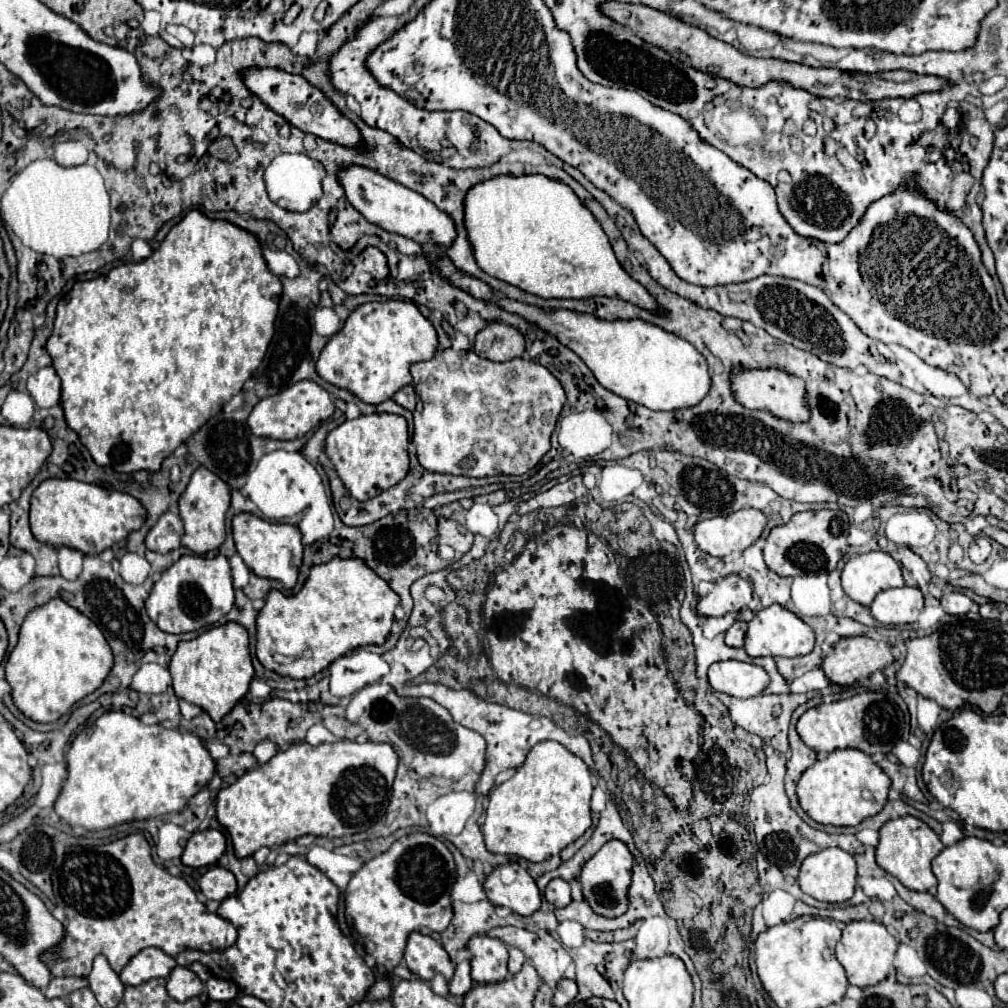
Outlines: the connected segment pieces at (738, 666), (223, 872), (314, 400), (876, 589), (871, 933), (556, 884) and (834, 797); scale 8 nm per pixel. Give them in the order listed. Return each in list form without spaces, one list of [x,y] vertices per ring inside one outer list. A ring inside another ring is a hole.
[[[730,659],[714,663],[708,669],[708,681],[714,691],[746,699],[760,695],[768,687],[770,677],[758,665]]]
[[[214,865],[202,875],[200,891],[206,895],[206,899],[222,901],[236,893],[236,877],[228,869]]]
[[[298,381],[292,387],[270,395],[266,399],[262,399],[250,413],[248,417],[248,425],[250,429],[260,435],[260,437],[270,437],[270,439],[296,439],[302,437],[304,433],[308,433],[310,429],[318,427],[322,421],[326,421],[328,417],[332,417],[334,413],[334,399],[330,397],[330,393],[326,389],[322,389],[318,383],[314,381]]]
[[[884,551],[854,555],[842,569],[842,589],[862,605],[870,605],[880,591],[890,587],[904,587],[904,579],[900,565]]]
[[[852,921],[844,927],[842,939],[836,945],[836,959],[846,969],[846,977],[850,985],[870,987],[884,981],[890,973],[894,955],[898,949],[898,939],[888,933],[888,929],[878,921]]]
[[[552,879],[544,889],[544,897],[554,907],[566,907],[572,899],[570,897],[570,885],[564,879]]]
[[[836,749],[826,759],[816,761],[804,771],[796,793],[802,809],[824,825],[858,825],[882,811],[890,789],[890,777],[878,767],[870,755],[858,749]]]

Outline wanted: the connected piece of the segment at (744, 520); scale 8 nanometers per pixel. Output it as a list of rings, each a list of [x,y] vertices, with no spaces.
[[[746,507],[724,517],[698,521],[694,527],[696,545],[714,557],[726,557],[750,547],[764,531],[766,515]]]

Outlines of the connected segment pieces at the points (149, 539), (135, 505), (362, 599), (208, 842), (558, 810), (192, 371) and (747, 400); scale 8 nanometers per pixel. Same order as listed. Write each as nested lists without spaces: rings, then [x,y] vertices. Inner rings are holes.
[[[166,511],[158,523],[146,535],[146,547],[156,553],[168,553],[180,547],[180,537],[184,533],[184,523],[178,513]]]
[[[46,479],[32,493],[30,527],[38,541],[52,547],[72,547],[82,553],[102,553],[130,531],[142,527],[146,511],[138,499],[128,493],[108,491],[96,483],[76,479]]]
[[[332,559],[322,565],[314,565],[304,587],[294,595],[284,595],[272,589],[264,607],[256,619],[256,657],[258,661],[278,675],[288,675],[292,679],[308,679],[322,669],[326,669],[334,659],[354,651],[362,645],[382,645],[394,623],[394,609],[400,597],[372,571],[362,559]]]
[[[218,829],[196,831],[182,853],[182,863],[188,867],[214,865],[226,851],[226,837]]]
[[[556,741],[536,743],[516,775],[494,787],[486,807],[482,833],[492,853],[510,853],[528,861],[558,855],[592,827],[592,777],[588,765]]]
[[[196,209],[188,211],[182,217],[182,221],[176,223],[168,231],[166,239],[150,257],[138,263],[124,263],[102,277],[96,277],[90,281],[78,281],[68,293],[68,297],[58,303],[54,331],[46,347],[52,357],[52,365],[58,377],[62,379],[62,409],[64,409],[68,427],[78,433],[80,441],[84,443],[84,447],[90,451],[92,459],[98,465],[108,465],[116,471],[126,471],[126,473],[140,471],[140,469],[158,471],[162,461],[178,445],[182,445],[190,435],[194,435],[210,417],[214,417],[226,401],[230,401],[236,393],[240,393],[242,385],[256,371],[274,335],[274,321],[278,315],[280,295],[282,295],[282,281],[278,275],[274,275],[268,269],[266,259],[262,255],[262,245],[254,233],[230,221],[210,219]]]
[[[780,367],[768,369],[732,369],[732,395],[736,401],[748,409],[760,409],[776,415],[778,419],[788,419],[792,423],[808,421],[808,391],[804,387],[804,379],[796,379],[796,375],[788,375],[788,371]]]

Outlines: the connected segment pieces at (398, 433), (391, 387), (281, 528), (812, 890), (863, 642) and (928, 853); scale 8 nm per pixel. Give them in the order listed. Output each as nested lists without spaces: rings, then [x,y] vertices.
[[[372,413],[344,421],[328,433],[326,455],[336,467],[350,495],[358,501],[372,499],[402,481],[408,473],[408,423],[402,415]]]
[[[388,299],[364,303],[350,313],[344,327],[326,343],[316,363],[316,371],[324,381],[352,391],[364,403],[378,405],[390,399],[400,387],[412,383],[410,365],[432,359],[436,347],[438,335],[434,325],[412,301]]]
[[[238,513],[232,519],[232,535],[240,557],[256,575],[278,579],[286,589],[292,589],[296,585],[298,569],[302,563],[302,535],[296,525],[270,523],[252,513]]]
[[[838,847],[822,849],[804,859],[798,883],[818,901],[844,903],[856,889],[856,861]]]
[[[866,635],[842,637],[832,653],[824,657],[822,669],[832,683],[852,685],[862,677],[872,675],[878,669],[888,667],[894,661],[890,645],[874,641]]]
[[[906,815],[888,821],[880,829],[880,843],[876,847],[876,863],[894,875],[904,887],[912,891],[928,891],[936,887],[936,875],[932,873],[932,859],[944,849],[940,837],[920,819]]]

